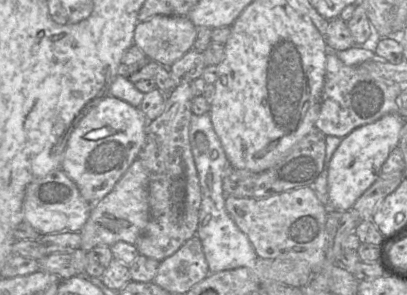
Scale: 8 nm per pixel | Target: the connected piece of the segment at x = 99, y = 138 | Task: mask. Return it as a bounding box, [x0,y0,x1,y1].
[60,96,148,204]

